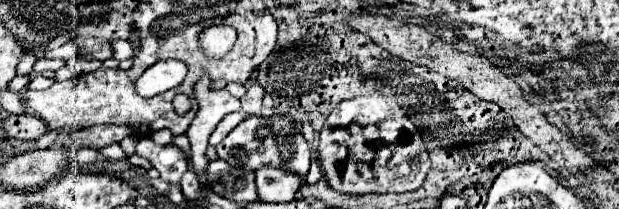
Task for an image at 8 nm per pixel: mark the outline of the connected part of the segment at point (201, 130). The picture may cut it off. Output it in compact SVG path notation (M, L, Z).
M206 75L200 77L194 85L194 99L198 101L198 111L186 135L192 145L192 167L198 175L202 175L208 163L204 151L208 147L208 137L212 129L224 115L232 111L240 111L240 100L234 99L226 89L212 91L210 79Z

